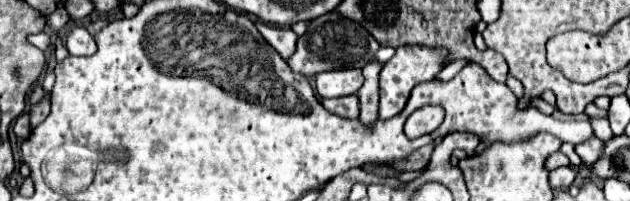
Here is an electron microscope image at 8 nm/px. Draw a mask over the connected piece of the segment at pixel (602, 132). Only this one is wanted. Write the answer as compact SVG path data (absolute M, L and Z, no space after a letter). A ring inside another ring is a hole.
M592 118L590 120L590 124L592 124L592 130L594 130L594 134L602 140L602 142L606 142L606 140L612 140L612 136L614 136L614 132L610 130L610 124L608 124L608 120L598 120L598 118Z

